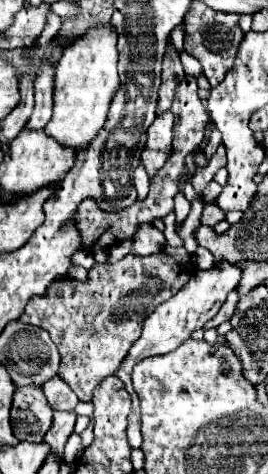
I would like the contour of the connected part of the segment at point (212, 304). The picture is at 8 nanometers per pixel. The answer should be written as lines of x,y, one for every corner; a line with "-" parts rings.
223,261
219,269
209,269
209,271
195,271
193,279
189,279
189,283
185,283
185,287
181,287
181,291
177,291
177,295
173,295
173,299
161,303
143,323
143,333
141,337
132,345
129,353
121,363
117,377
125,383
125,389
129,391
133,405
131,405
131,413
129,413
129,427
127,427
127,437
129,437
129,445
133,449
141,447
141,419
139,419
139,407
137,407
137,395
133,391
131,375
133,368
137,362
151,356
165,355
173,349
177,349
183,341
187,341
191,337
191,333
195,329
201,329
209,319
213,319
221,305
227,299
227,293
239,283
241,279
241,269

